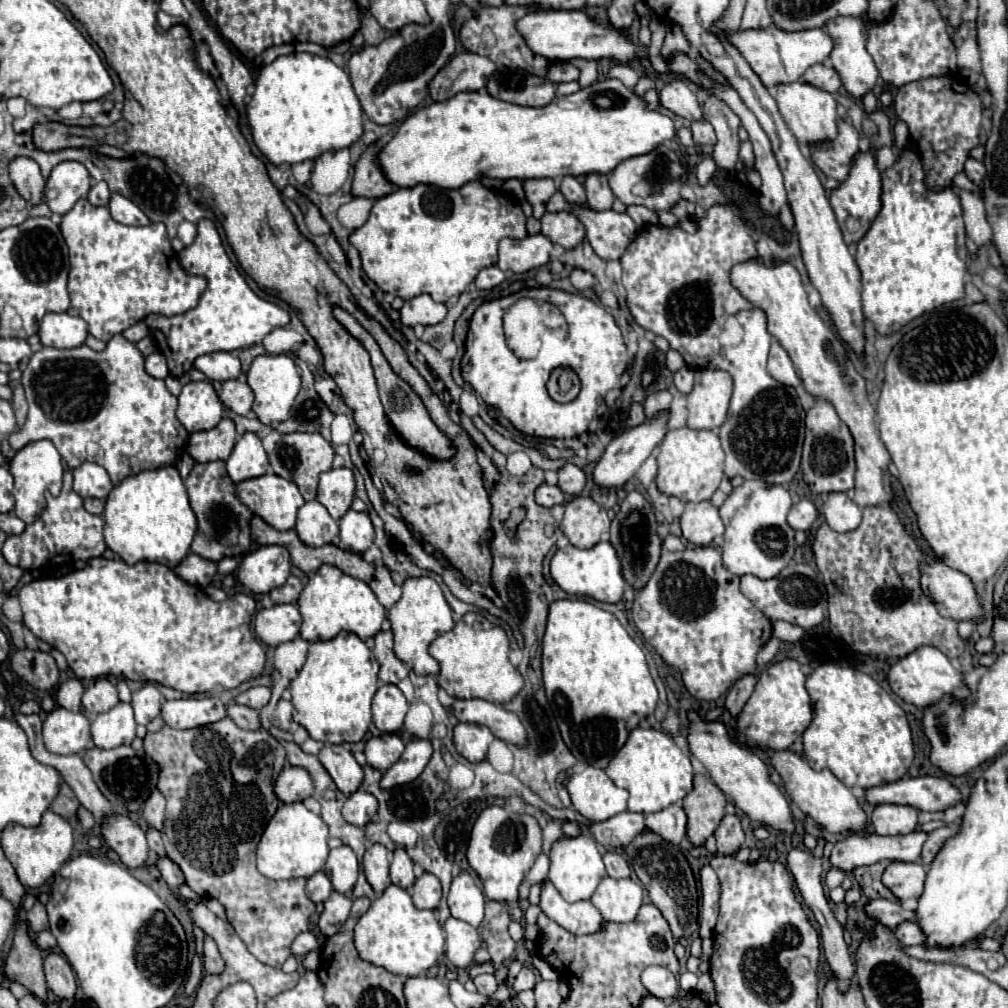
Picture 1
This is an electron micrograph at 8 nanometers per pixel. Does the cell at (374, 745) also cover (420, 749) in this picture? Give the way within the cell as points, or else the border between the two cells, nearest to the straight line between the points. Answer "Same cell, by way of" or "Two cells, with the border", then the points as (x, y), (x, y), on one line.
Two cells, with the border (383, 773), (386, 773), (399, 760), (399, 757), (402, 755), (402, 752), (404, 752), (405, 742)

